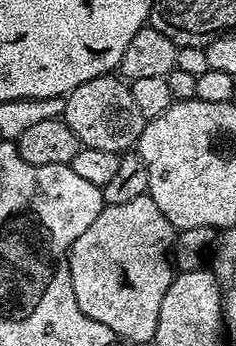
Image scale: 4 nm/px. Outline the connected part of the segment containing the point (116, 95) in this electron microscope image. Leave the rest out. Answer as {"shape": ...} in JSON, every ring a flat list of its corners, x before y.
{"shape":[[114,74,92,78,84,82,84,86,76,86,76,90,72,90,65,99,61,119,65,120,72,134,76,134,81,147,125,154,137,145,147,120,136,107,132,90,125,79]]}

